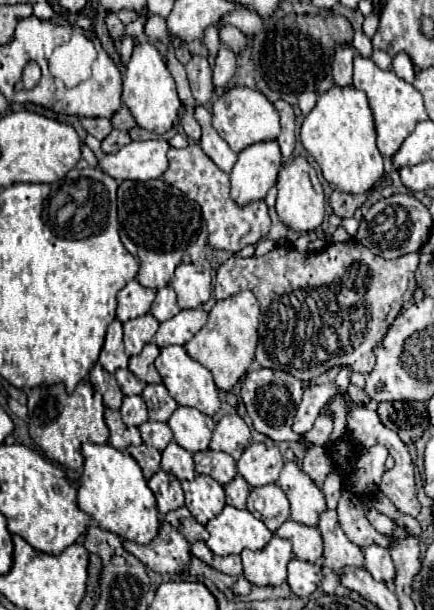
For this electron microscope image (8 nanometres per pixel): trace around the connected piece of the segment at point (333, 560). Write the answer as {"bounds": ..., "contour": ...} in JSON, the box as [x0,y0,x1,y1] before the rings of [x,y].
{"bounds":[317,511,365,575],"contour":[[[325,511],[319,519],[317,529],[323,537],[325,565],[331,567],[337,575],[341,575],[345,567],[365,567],[363,551],[345,537],[345,533],[339,527],[335,511]]]}

